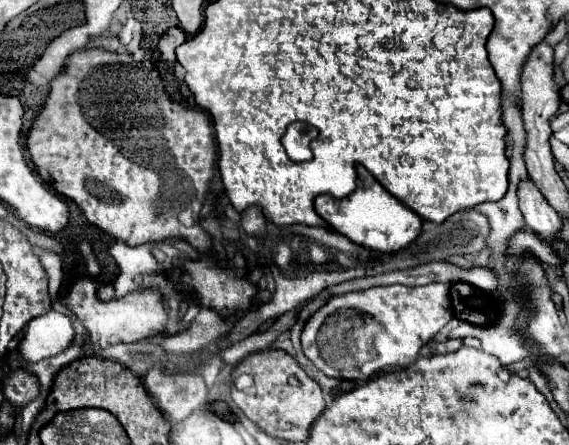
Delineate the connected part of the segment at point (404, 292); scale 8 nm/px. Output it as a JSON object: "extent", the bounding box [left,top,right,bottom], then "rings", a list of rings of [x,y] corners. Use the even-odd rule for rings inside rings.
{"extent":[300,283,452,379],"rings":[[[428,283],[424,287],[404,287],[404,285],[390,285],[390,287],[372,287],[366,291],[358,291],[358,293],[346,293],[346,295],[336,295],[330,297],[328,303],[324,307],[320,307],[304,325],[300,341],[302,341],[302,351],[304,355],[326,375],[330,377],[352,377],[352,379],[368,379],[377,371],[388,367],[408,367],[416,361],[418,351],[422,345],[426,345],[450,319],[452,319],[452,307],[450,307],[450,297],[448,297],[448,285],[446,283]],[[340,307],[358,307],[362,313],[374,317],[382,327],[384,333],[380,337],[380,333],[376,335],[376,345],[374,345],[374,359],[366,363],[366,367],[350,373],[350,371],[338,371],[332,365],[324,367],[326,361],[322,361],[320,357],[320,349],[318,349],[318,329],[322,327],[322,323],[326,321],[326,317],[330,317],[332,313],[336,313]]]}

